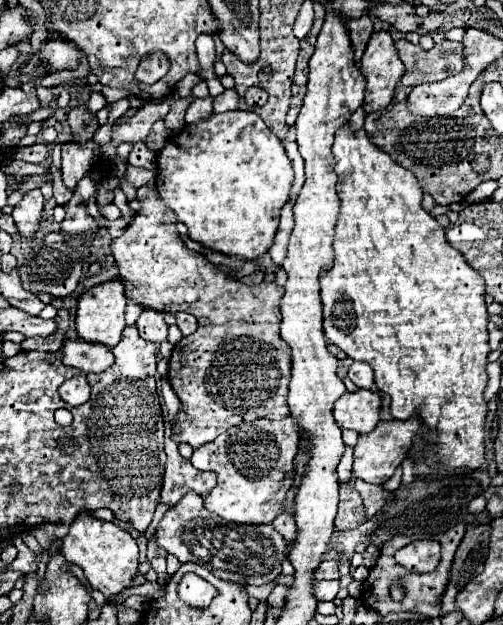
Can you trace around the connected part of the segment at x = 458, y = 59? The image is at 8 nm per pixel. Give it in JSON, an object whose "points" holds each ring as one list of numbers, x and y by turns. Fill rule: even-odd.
{"points":[[398,40,396,50,400,60,406,66,406,74,398,84,408,88,408,84,424,84,438,82,448,76,454,76,462,70,462,44,444,40,436,44,432,50,422,50,418,44,410,44,408,40]]}

